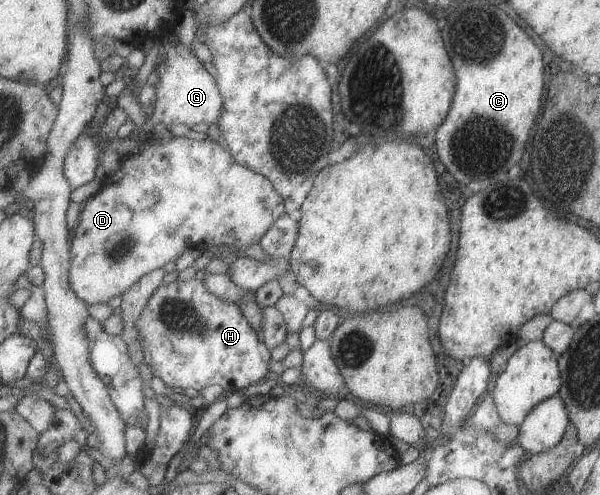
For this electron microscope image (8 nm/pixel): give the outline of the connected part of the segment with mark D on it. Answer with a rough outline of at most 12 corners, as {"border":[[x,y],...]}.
{"border":[[162,139],[80,211],[88,305],[286,213],[222,139]]}

